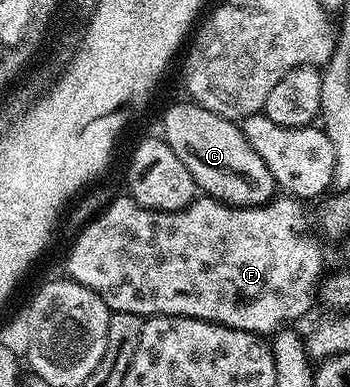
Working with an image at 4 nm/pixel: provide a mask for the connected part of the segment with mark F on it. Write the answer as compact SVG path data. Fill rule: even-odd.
M129 196L115 198L103 214L99 214L79 235L71 246L71 255L67 258L66 277L75 282L85 284L85 288L93 288L105 300L105 304L113 312L133 312L140 316L158 316L160 314L179 314L183 318L196 318L206 322L216 322L229 328L237 328L241 332L258 334L260 336L274 335L276 330L282 330L295 324L298 318L303 318L311 310L311 305L317 302L317 295L324 277L323 250L315 243L310 234L313 222L307 219L307 210L302 201L290 196L276 196L264 206L226 206L215 198L196 197L183 210L147 210L139 206Z

